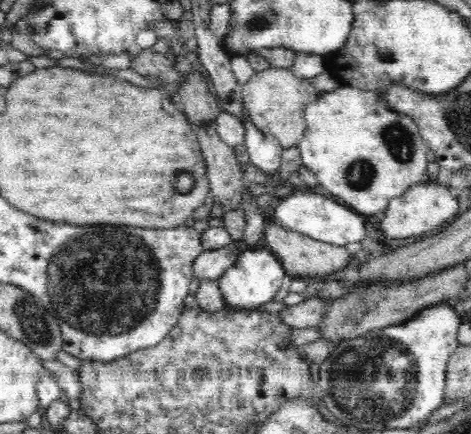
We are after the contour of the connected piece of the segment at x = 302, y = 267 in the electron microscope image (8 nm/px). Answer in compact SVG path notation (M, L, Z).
M270 215L265 224L263 244L279 258L287 274L297 277L304 275L317 277L338 271L344 268L352 258L350 247L336 246L332 243L319 241L304 233L290 230L275 222Z

